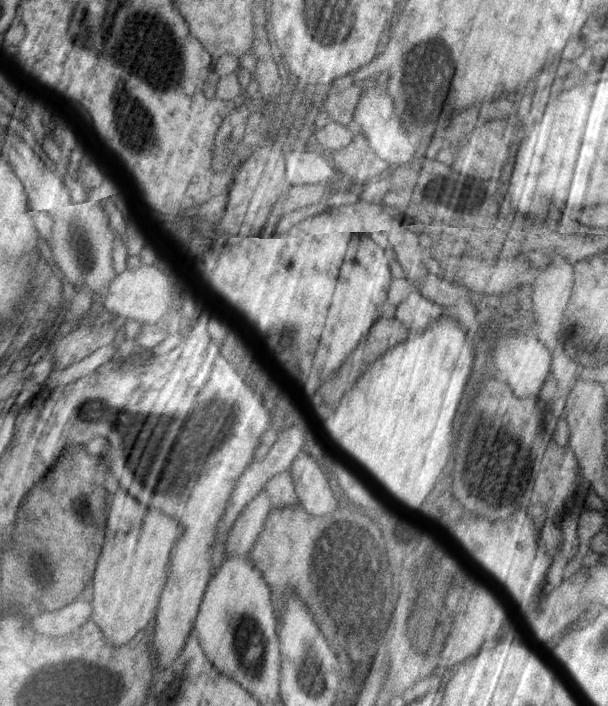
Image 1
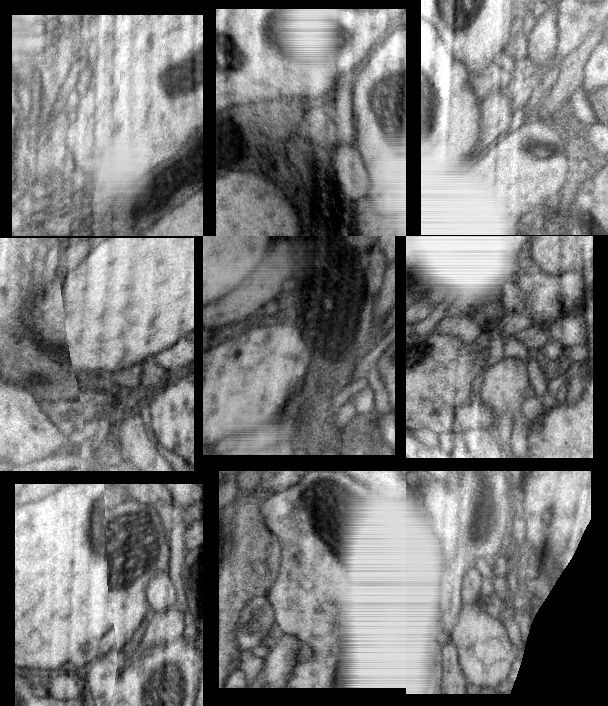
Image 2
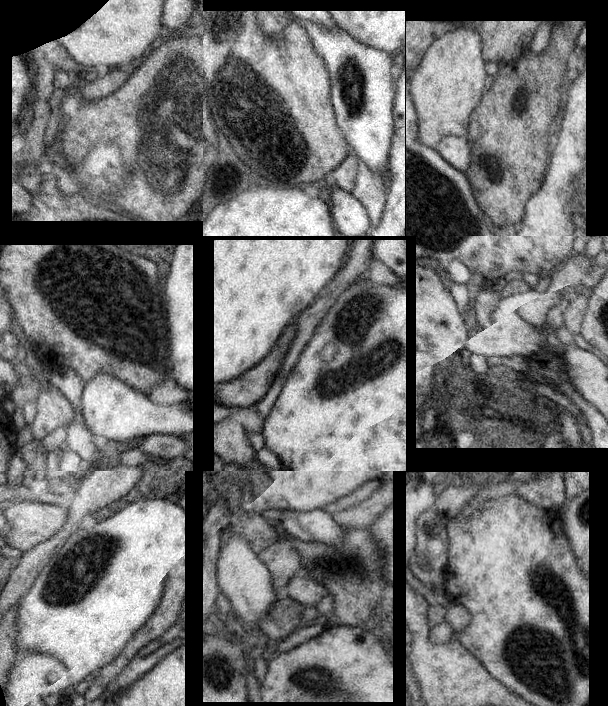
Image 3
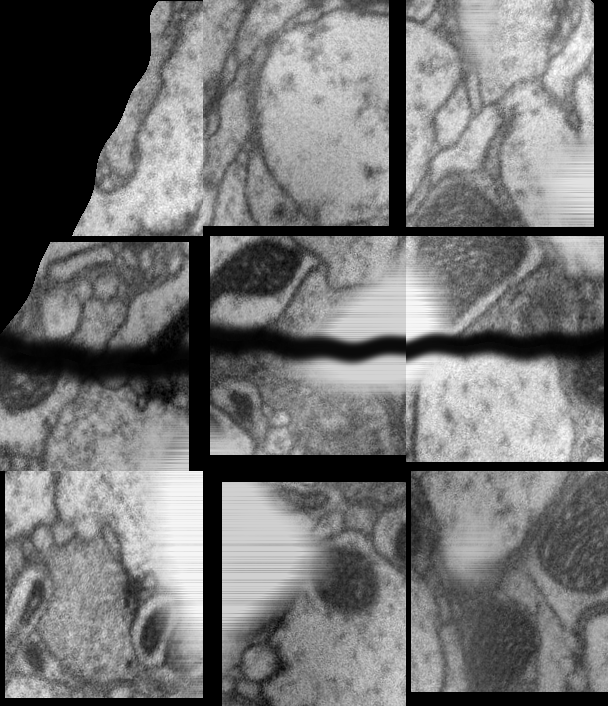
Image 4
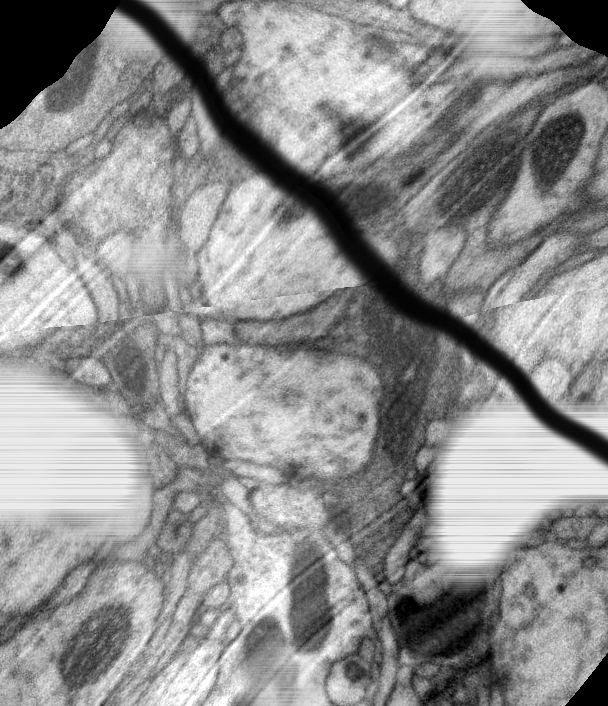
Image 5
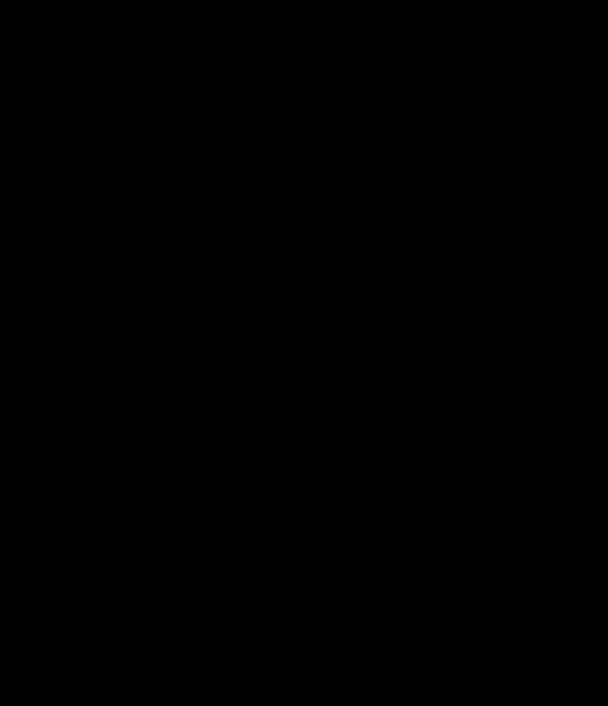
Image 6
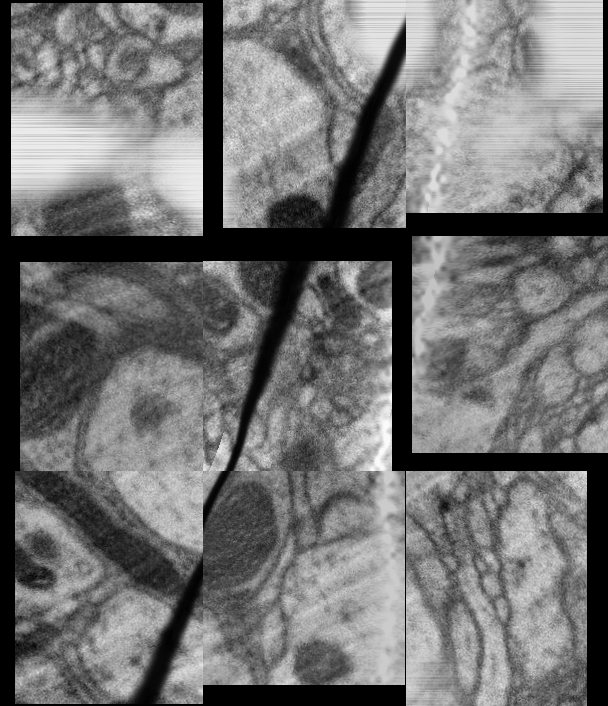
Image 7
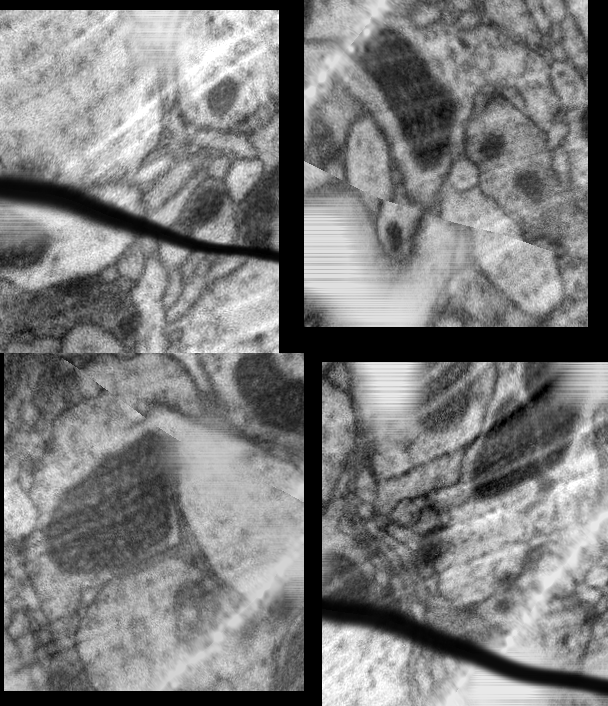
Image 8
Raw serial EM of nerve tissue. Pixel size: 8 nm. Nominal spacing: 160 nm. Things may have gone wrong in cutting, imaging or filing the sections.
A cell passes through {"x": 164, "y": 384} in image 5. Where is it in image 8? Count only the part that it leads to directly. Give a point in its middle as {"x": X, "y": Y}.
{"x": 88, "y": 352}

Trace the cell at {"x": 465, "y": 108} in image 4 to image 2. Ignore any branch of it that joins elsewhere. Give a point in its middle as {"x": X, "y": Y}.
{"x": 351, "y": 174}

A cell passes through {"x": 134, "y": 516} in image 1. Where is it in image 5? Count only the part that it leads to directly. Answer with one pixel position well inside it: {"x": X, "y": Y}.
{"x": 550, "y": 386}

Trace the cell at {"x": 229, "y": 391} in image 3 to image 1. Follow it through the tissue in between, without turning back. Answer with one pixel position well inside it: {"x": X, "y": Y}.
{"x": 384, "y": 335}

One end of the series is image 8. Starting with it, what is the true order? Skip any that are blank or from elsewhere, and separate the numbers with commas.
8, 3, 1, 5, 2, 7, 4

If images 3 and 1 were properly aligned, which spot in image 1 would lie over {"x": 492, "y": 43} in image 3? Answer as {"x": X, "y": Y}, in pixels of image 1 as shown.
{"x": 75, "y": 636}

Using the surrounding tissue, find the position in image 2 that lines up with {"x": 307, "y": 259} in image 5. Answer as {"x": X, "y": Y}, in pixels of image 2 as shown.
{"x": 182, "y": 287}

